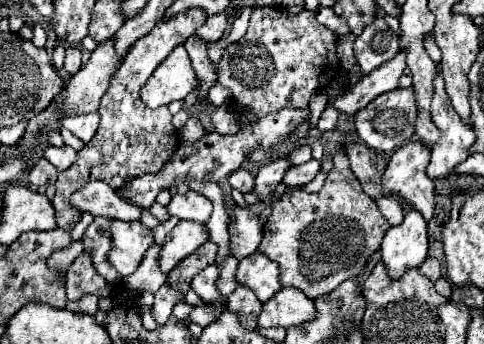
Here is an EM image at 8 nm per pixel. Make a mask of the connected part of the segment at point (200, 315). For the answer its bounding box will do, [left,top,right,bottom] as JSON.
[189,305,225,327]

